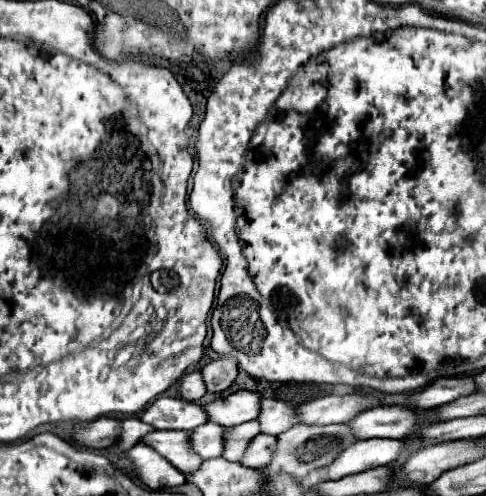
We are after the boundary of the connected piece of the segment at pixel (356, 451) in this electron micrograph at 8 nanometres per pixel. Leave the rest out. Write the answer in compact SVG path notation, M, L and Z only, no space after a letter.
M394 438L360 440L356 442L356 446L346 448L330 466L326 466L328 480L338 480L344 476L352 476L356 472L366 472L378 466L386 466L394 462L404 448L406 442Z

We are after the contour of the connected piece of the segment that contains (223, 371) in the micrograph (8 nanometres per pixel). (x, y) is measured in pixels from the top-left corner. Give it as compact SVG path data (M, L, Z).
M218 358L202 368L208 392L224 392L238 376L238 366L230 358Z

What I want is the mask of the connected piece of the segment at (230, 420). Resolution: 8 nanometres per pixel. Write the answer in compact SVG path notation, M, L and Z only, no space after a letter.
M238 390L228 398L218 398L206 404L204 408L210 416L210 422L216 422L228 428L228 426L238 426L238 424L256 420L260 414L260 402L262 402L260 392Z

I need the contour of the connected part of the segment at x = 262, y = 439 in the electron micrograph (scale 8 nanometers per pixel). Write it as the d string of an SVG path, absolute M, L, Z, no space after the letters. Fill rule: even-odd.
M260 434L250 442L246 456L240 462L244 466L252 466L252 468L268 466L268 462L272 462L272 450L276 450L276 436Z

